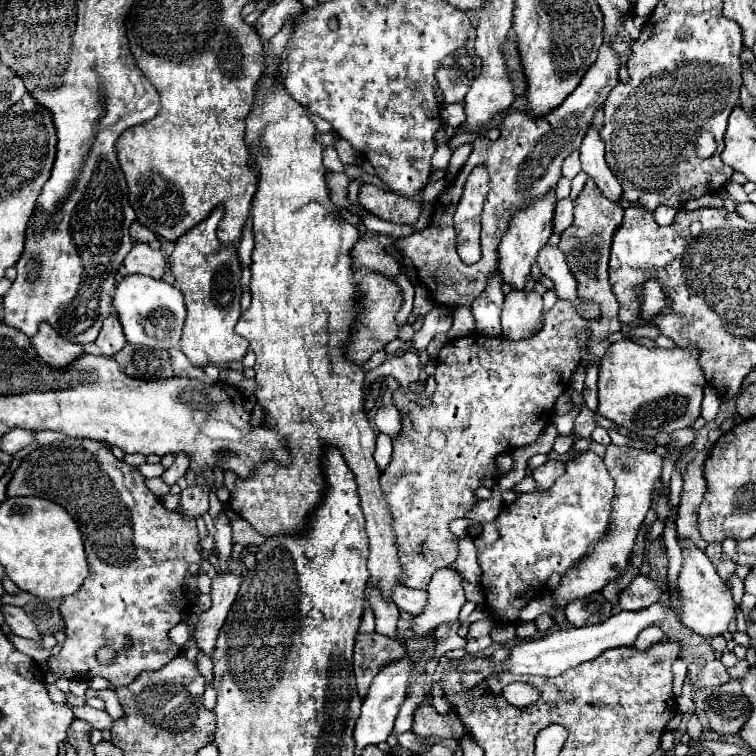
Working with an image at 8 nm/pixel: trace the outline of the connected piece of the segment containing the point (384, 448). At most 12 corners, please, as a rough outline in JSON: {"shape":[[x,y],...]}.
{"shape":[[377,434],[377,450],[375,462],[379,470],[387,468],[393,446],[391,438],[379,440]]}

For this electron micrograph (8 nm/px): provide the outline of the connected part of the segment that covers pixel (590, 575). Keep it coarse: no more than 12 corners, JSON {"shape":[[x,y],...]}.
{"shape":[[609,444],[609,532],[561,578],[557,606],[625,572],[663,460]]}

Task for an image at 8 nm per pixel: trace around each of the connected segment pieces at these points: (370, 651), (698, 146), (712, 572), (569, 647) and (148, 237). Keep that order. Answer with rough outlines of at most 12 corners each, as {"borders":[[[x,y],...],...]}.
{"borders":[[[357,634],[353,666],[359,696],[383,664],[407,654],[389,636]],[[703,132],[695,142],[695,154],[709,158],[715,152],[713,134]],[[689,540],[677,580],[681,622],[723,636],[737,612],[715,566]],[[655,602],[607,622],[565,628],[523,640],[495,666],[477,658],[479,670],[559,676],[609,648],[631,646],[637,634],[665,620]],[[133,222],[129,232],[135,242],[161,246],[159,238],[143,224]]]}

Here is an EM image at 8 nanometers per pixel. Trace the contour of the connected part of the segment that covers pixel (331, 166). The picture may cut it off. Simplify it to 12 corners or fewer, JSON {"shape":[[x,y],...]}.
{"shape":[[325,148],[323,164],[339,174],[345,170],[335,148]]}

